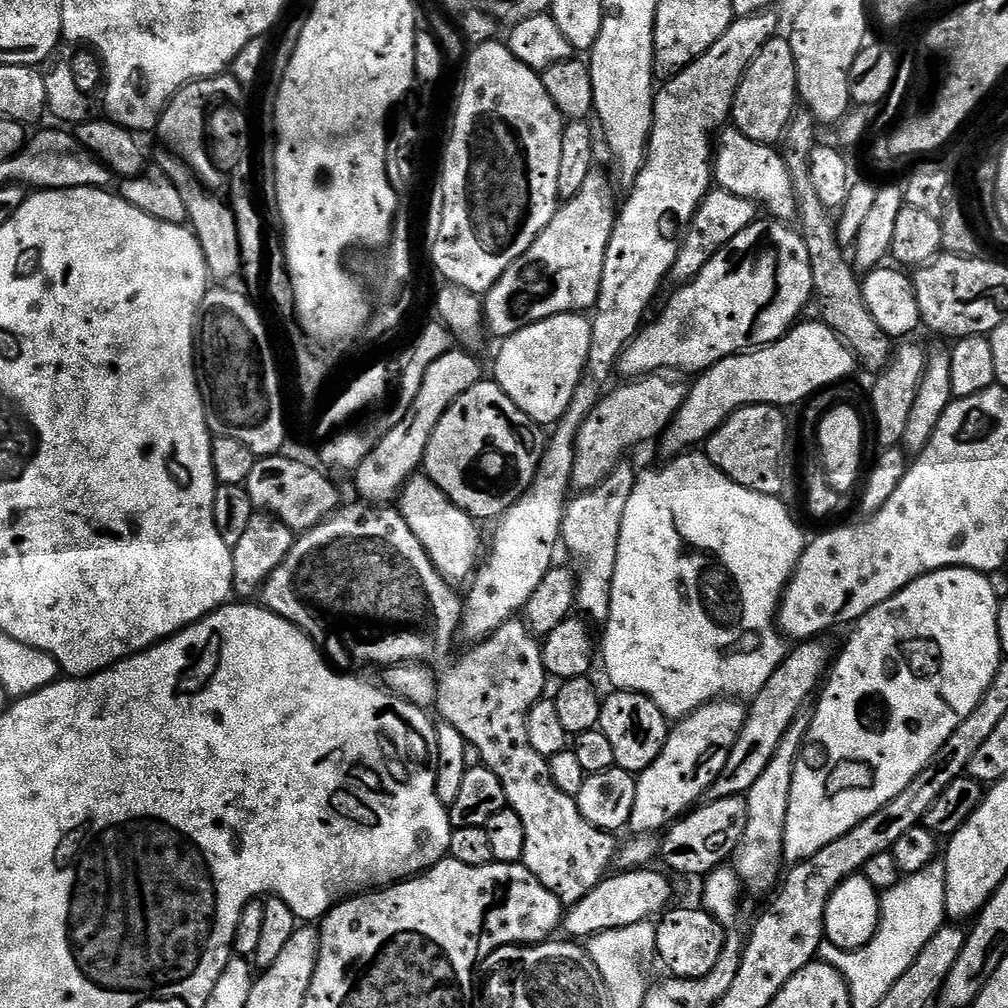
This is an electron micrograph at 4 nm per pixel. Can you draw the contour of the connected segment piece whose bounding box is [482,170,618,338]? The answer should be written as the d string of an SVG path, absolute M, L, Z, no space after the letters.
M593 170L586 178L582 190L574 194L574 198L563 201L557 207L554 218L534 238L530 250L522 254L509 266L494 282L489 292L483 293L484 323L487 331L493 332L497 338L512 336L515 332L530 326L532 323L540 323L551 316L566 314L567 312L587 313L595 308L598 302L598 290L602 286L602 266L606 262L606 246L610 246L610 234L616 225L618 215L618 200L612 197L613 181L604 172Z

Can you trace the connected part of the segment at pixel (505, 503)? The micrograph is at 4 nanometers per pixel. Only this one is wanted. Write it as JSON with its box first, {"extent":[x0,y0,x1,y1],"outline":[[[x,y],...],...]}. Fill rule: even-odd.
{"extent":[422,378,542,522],"outline":[[[482,378],[466,394],[462,394],[442,414],[438,426],[434,426],[434,434],[430,434],[430,446],[426,446],[426,454],[422,465],[423,471],[464,513],[477,522],[495,521],[520,501],[528,491],[540,466],[542,444],[536,441],[537,429],[531,418],[527,417],[510,400],[499,385],[491,379]]]}

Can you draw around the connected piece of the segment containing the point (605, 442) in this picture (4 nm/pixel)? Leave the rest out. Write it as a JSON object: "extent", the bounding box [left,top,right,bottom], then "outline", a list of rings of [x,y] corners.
{"extent":[570,374,689,492],"outline":[[[649,374],[643,378],[624,382],[617,392],[601,395],[599,402],[590,410],[576,435],[576,453],[570,481],[573,489],[585,492],[611,474],[620,460],[635,444],[655,441],[663,436],[670,422],[678,414],[689,389],[676,380],[667,380],[664,374]]]}

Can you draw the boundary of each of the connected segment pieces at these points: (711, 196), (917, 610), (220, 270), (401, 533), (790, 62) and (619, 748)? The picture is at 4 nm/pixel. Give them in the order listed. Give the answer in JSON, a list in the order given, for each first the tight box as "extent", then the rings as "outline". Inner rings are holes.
[{"extent":[671,190,757,285],"outline":[[[723,190],[709,191],[706,199],[698,206],[692,223],[683,233],[678,258],[672,267],[671,279],[676,280],[677,285],[693,280],[702,270],[702,266],[706,266],[706,262],[710,262],[710,258],[714,258],[714,254],[718,254],[722,246],[726,246],[726,242],[730,242],[730,238],[738,238],[738,234],[742,234],[742,230],[746,230],[746,226],[753,224],[757,218],[757,205],[746,198],[736,197]]]},{"extent":[784,568,1002,865],"outline":[[[943,568],[941,572],[927,572],[925,576],[919,576],[915,582],[907,584],[901,592],[894,594],[874,610],[870,610],[861,620],[855,621],[851,629],[852,637],[849,638],[848,645],[841,650],[840,657],[837,660],[835,657],[830,675],[815,701],[816,712],[811,713],[812,725],[808,736],[804,739],[804,744],[800,747],[800,757],[794,766],[794,786],[790,786],[790,810],[786,810],[784,834],[784,860],[789,865],[799,864],[801,860],[818,854],[822,846],[830,846],[830,842],[854,830],[858,822],[870,818],[874,810],[882,810],[886,802],[898,798],[898,794],[902,794],[902,790],[906,790],[906,786],[914,782],[914,778],[921,770],[931,760],[936,759],[942,742],[946,742],[946,738],[950,738],[950,734],[954,734],[954,730],[958,730],[958,726],[962,726],[962,722],[970,718],[970,710],[974,710],[974,706],[982,702],[982,694],[986,694],[990,682],[994,682],[994,674],[1002,659],[998,642],[1000,596],[995,586],[988,580],[991,579],[985,573],[975,572],[969,568]]]},{"extent":[154,150,241,285],"outline":[[[163,150],[156,156],[154,160],[155,167],[168,175],[170,182],[174,182],[174,186],[178,186],[178,194],[182,194],[182,202],[186,202],[186,210],[188,211],[188,219],[192,233],[198,238],[198,242],[202,246],[202,254],[206,258],[206,266],[208,267],[209,277],[217,285],[231,285],[231,280],[241,275],[240,266],[240,243],[238,242],[238,226],[236,219],[232,213],[231,207],[227,203],[224,204],[216,197],[205,185],[201,184],[187,164],[180,159],[179,156],[171,151]]]},{"extent":[263,503,462,674],"outline":[[[345,503],[318,526],[293,539],[290,554],[264,583],[263,607],[301,628],[320,647],[328,663],[344,674],[353,671],[352,664],[432,666],[435,660],[446,659],[452,639],[461,631],[462,600],[456,597],[457,589],[440,577],[399,510],[355,503]]]},{"extent":[731,38,798,145],"outline":[[[773,38],[758,50],[744,72],[742,82],[736,91],[732,103],[731,123],[734,127],[754,142],[779,145],[784,132],[798,110],[798,93],[796,90],[796,63],[791,39]]]},{"extent":[599,690,670,774],"outline":[[[619,690],[609,693],[609,696],[603,697],[600,706],[599,730],[606,734],[610,747],[614,749],[617,768],[633,774],[645,772],[654,762],[654,758],[662,754],[662,746],[670,731],[670,721],[662,714],[662,710],[658,710],[658,706],[654,706],[650,698],[642,694]]]}]

